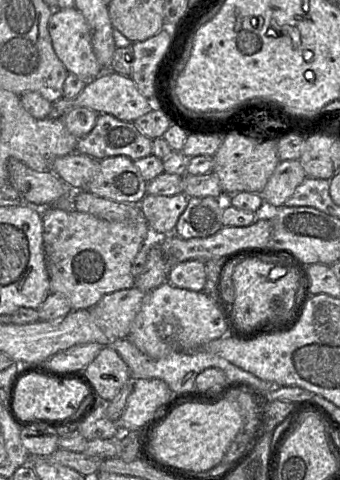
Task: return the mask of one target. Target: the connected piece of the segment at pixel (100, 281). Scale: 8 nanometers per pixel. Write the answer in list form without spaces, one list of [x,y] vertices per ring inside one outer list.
[[[48,208],[42,222],[50,292],[63,295],[72,310],[90,309],[104,295],[134,286],[133,260],[142,244],[153,236],[147,221],[124,225],[77,210]]]

